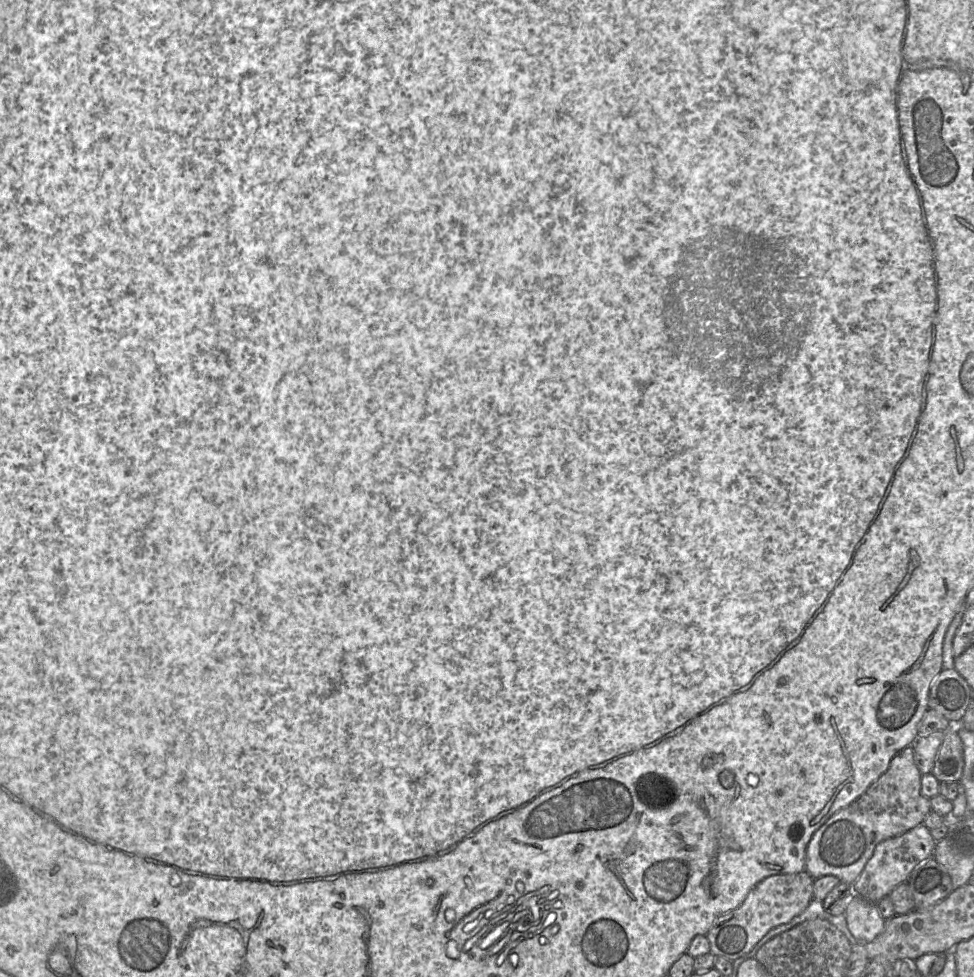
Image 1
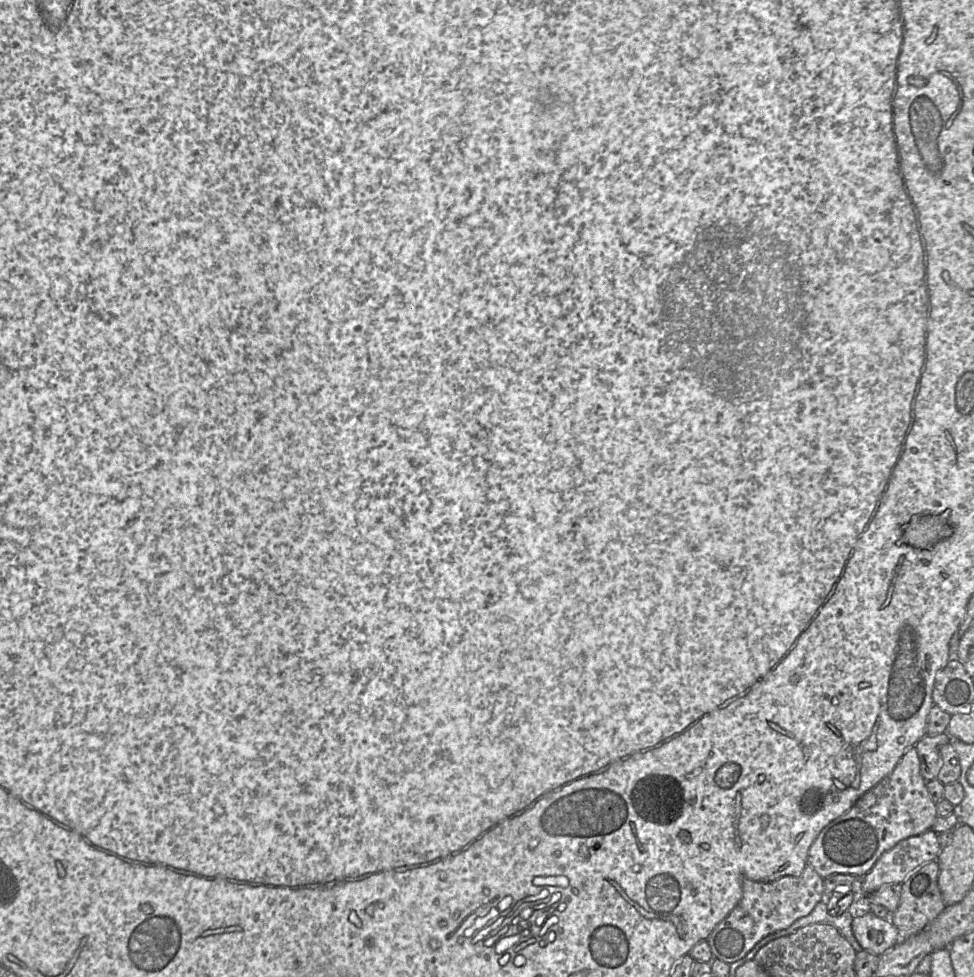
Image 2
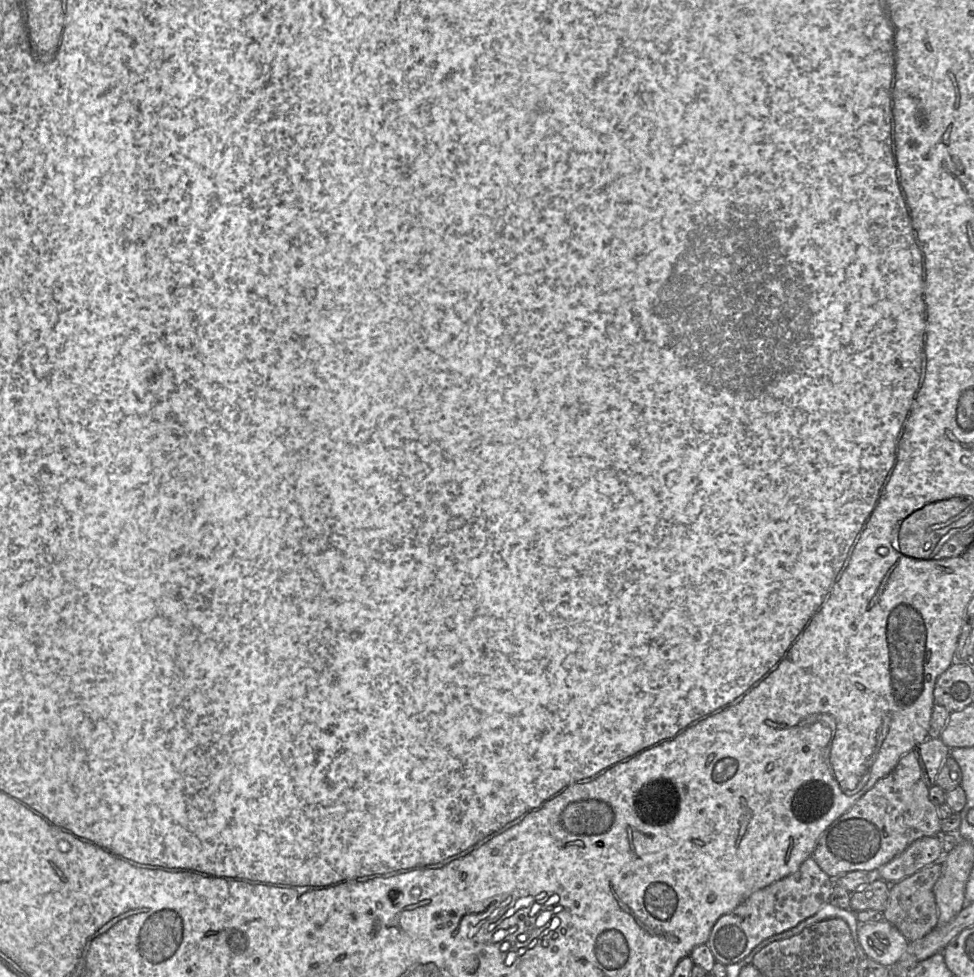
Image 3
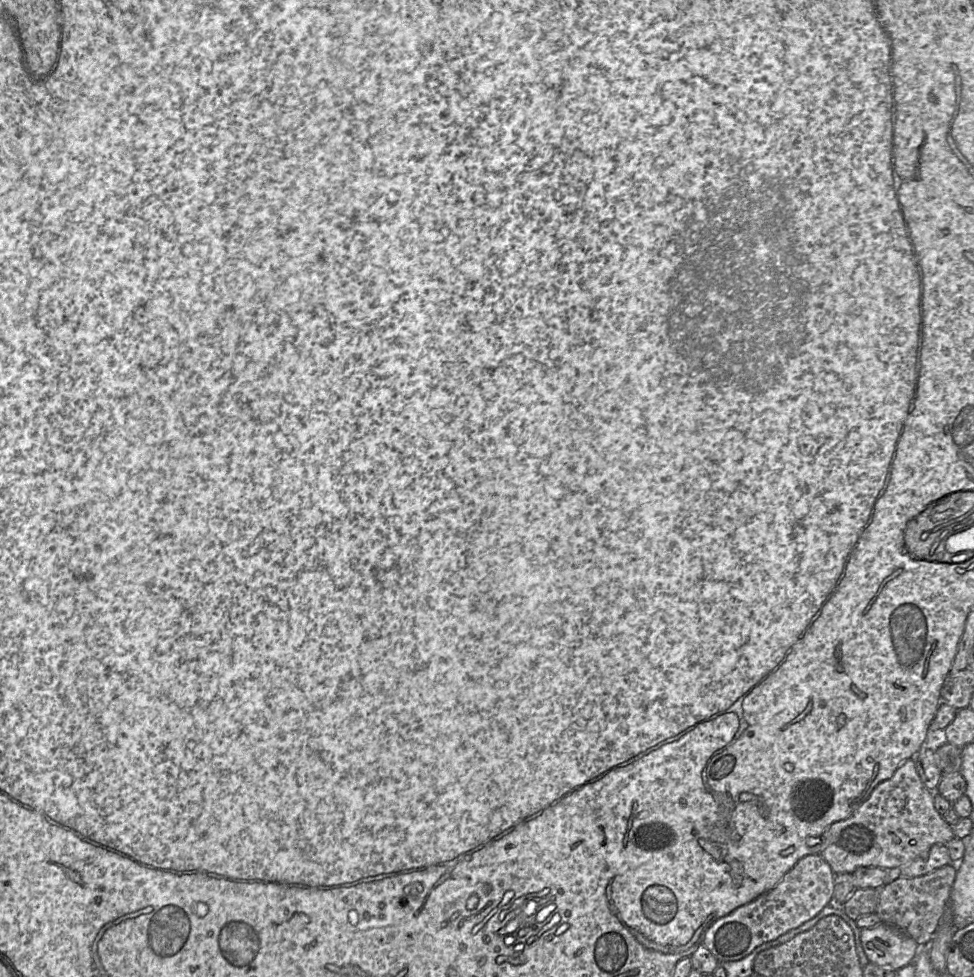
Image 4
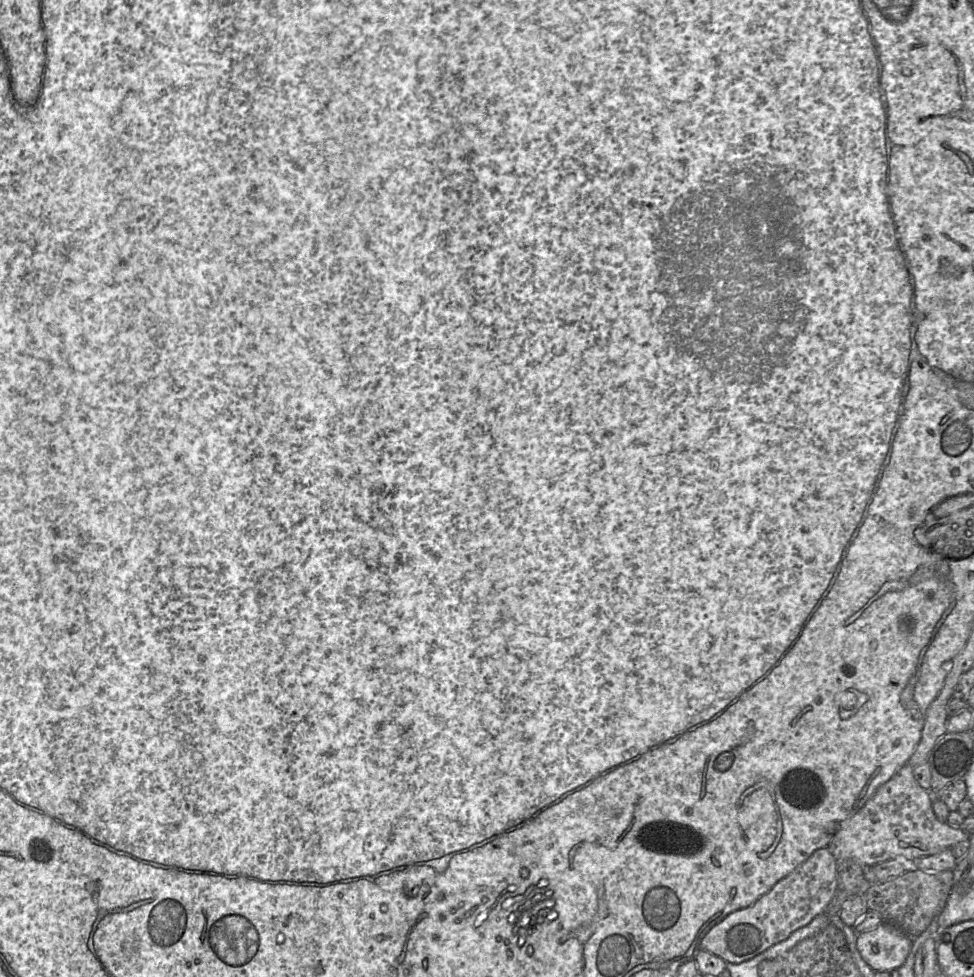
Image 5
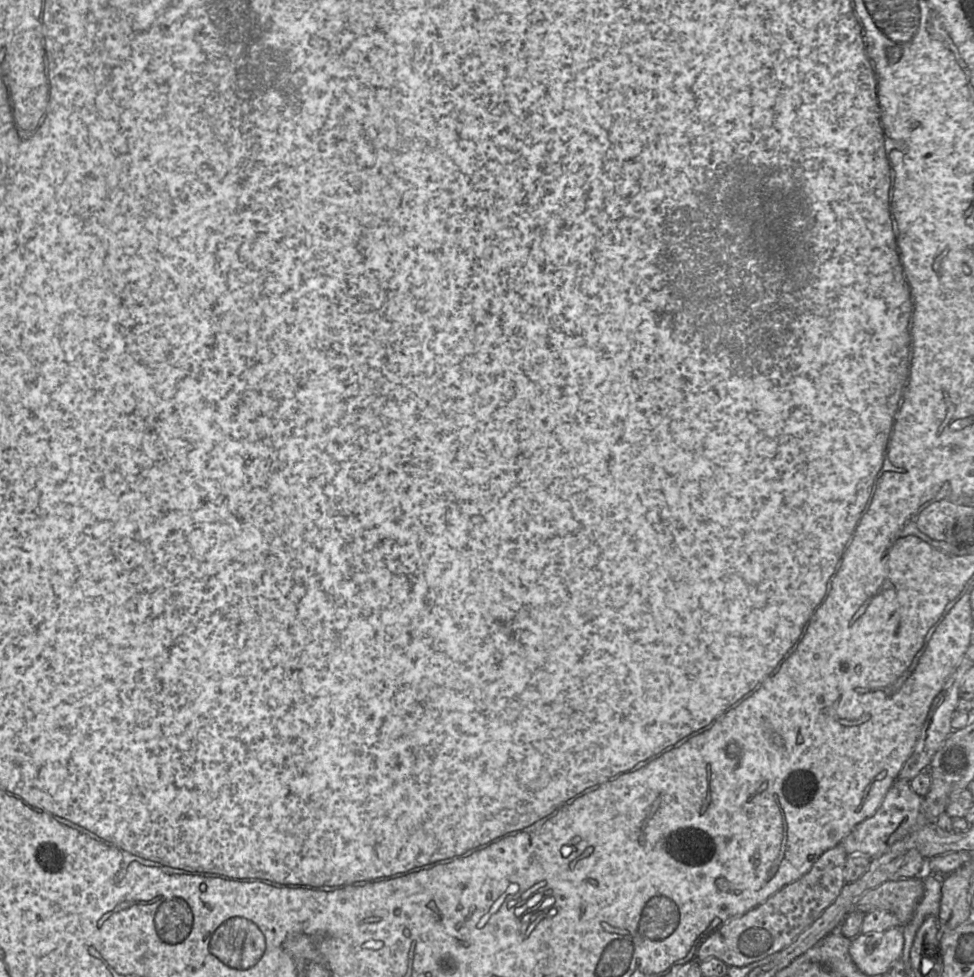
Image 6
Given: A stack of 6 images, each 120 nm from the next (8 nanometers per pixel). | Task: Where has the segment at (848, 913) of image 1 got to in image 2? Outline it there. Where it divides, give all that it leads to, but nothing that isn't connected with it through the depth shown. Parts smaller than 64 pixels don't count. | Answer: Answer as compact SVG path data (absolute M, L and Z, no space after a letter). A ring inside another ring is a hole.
M870 911L853 918L852 930L861 947L878 956L900 941L890 919L879 918Z

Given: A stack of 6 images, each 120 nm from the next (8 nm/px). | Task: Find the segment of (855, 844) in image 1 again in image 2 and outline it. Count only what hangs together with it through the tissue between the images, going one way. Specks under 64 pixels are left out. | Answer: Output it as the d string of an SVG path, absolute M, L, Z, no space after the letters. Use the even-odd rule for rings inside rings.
M915 747L909 748L890 775L862 796L845 814L826 825L811 845L807 861L824 879L836 873L864 877L879 857L901 840L931 830L937 818L936 803L931 799L926 780L920 773L920 760Z

